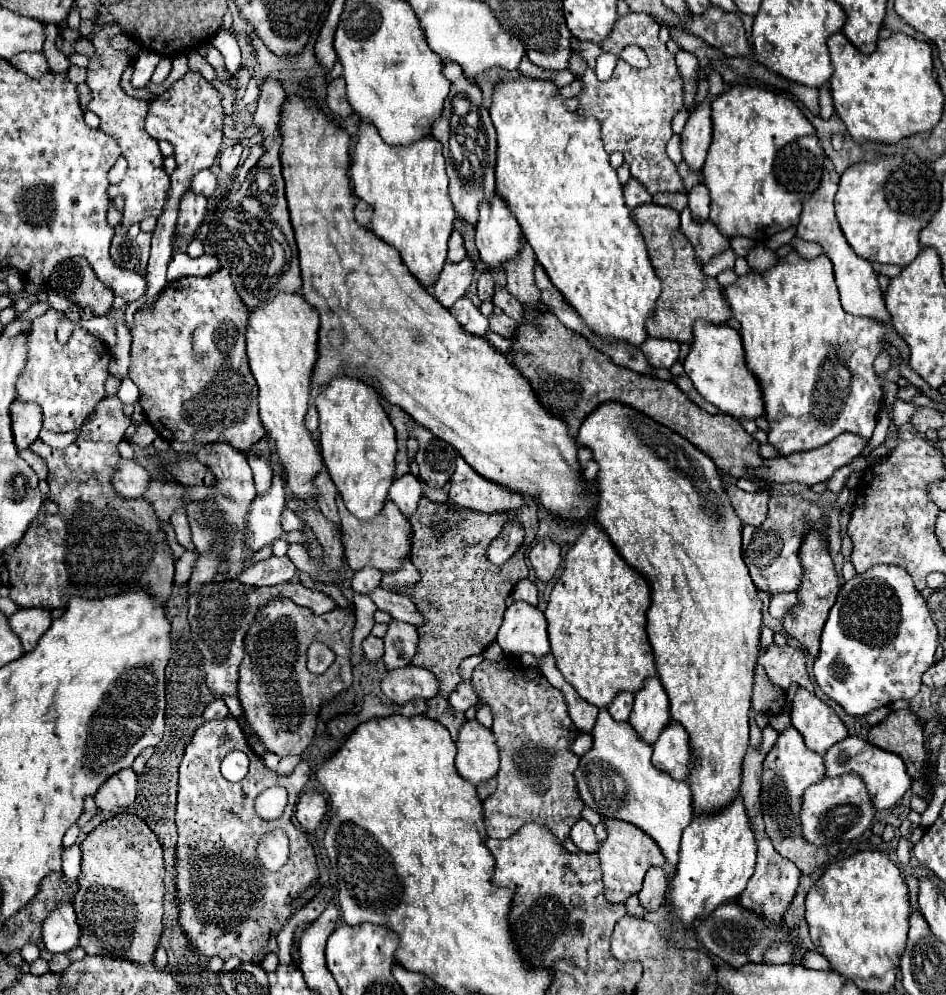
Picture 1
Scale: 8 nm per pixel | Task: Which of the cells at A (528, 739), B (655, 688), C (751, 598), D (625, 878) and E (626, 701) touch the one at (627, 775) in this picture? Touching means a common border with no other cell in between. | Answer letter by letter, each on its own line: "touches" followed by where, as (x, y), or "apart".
A: touches (575, 784)
B: touches (637, 733)
C: touches (691, 797)
D: touches (643, 832)
E: touches (613, 717)

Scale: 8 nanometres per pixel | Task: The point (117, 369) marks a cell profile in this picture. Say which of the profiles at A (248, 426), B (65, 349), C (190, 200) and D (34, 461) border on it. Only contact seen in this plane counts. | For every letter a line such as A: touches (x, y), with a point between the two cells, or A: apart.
A: touches (130, 348)
B: touches (109, 361)
C: apart
D: apart

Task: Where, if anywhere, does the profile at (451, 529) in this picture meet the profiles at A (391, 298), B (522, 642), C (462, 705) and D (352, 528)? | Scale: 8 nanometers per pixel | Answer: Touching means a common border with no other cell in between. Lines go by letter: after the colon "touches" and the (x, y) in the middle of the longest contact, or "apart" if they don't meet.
A: touches (535, 499)
B: touches (500, 624)
C: touches (453, 689)
D: touches (409, 536)

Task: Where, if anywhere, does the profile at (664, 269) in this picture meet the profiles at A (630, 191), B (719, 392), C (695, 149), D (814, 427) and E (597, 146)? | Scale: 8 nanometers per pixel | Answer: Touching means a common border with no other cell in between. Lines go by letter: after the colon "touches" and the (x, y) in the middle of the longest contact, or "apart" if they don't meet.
A: touches (642, 204)
B: touches (707, 322)
C: apart
D: touches (727, 304)
E: touches (653, 269)

